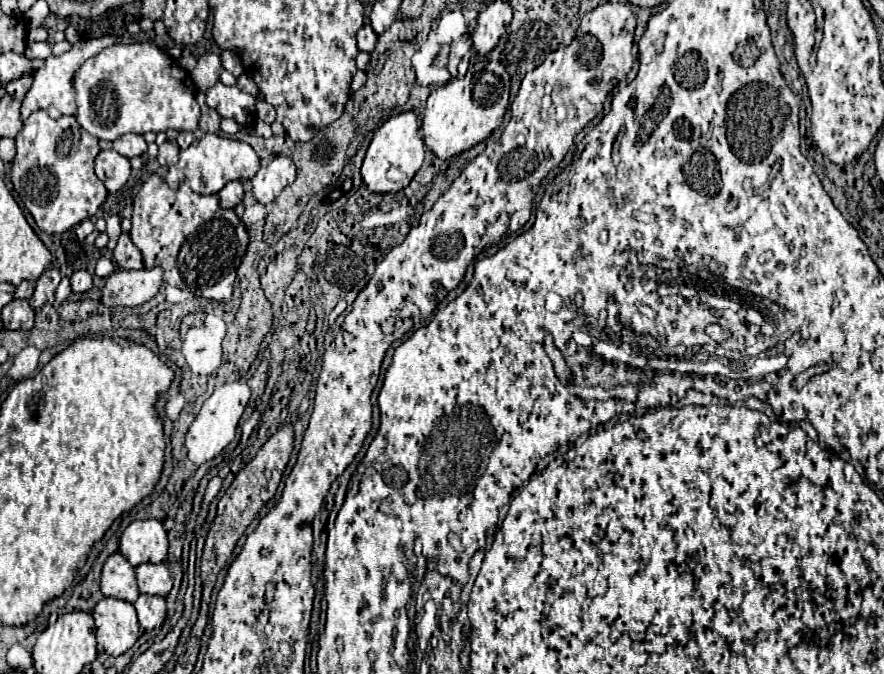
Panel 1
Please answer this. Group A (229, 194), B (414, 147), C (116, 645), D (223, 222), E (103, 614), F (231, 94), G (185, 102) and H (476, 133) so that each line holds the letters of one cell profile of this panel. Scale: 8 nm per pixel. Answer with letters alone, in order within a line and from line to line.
A
B
C E
D
F
G
H

